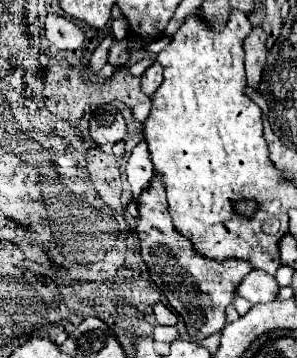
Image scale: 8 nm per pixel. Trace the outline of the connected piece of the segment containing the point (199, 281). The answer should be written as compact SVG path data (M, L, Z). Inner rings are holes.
M155 174L149 186L137 196L139 218L135 232L139 234L141 256L149 268L153 282L163 290L169 304L185 320L189 336L203 340L225 326L225 308L235 298L237 286L253 270L253 266L249 260L213 260L201 256L195 250L193 242L175 230L173 218L167 210L165 184L161 178L161 174Z

